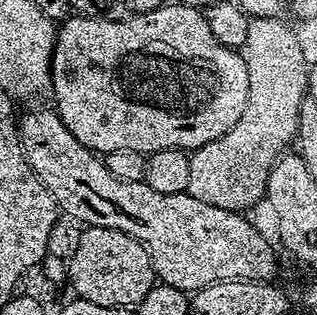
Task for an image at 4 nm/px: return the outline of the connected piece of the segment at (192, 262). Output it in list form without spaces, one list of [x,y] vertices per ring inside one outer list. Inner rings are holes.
[[[54,108],[39,109],[36,113],[27,113],[18,122],[19,138],[23,144],[23,150],[27,156],[27,162],[31,170],[37,175],[37,179],[49,191],[49,195],[56,203],[60,214],[68,213],[75,221],[80,221],[83,227],[92,229],[111,229],[113,232],[124,233],[133,239],[137,239],[137,243],[141,243],[141,247],[145,247],[145,251],[149,255],[149,259],[155,268],[156,278],[166,288],[177,289],[184,295],[194,295],[202,293],[204,289],[213,289],[221,285],[242,285],[250,287],[252,285],[263,285],[271,283],[275,277],[275,249],[269,242],[263,238],[263,233],[255,225],[250,225],[246,221],[242,212],[230,213],[227,209],[217,209],[212,205],[205,205],[193,199],[190,193],[182,193],[181,195],[157,195],[157,191],[153,191],[153,187],[149,187],[146,183],[140,181],[123,181],[117,175],[113,175],[113,171],[109,171],[109,167],[102,161],[92,150],[86,149],[81,143],[77,143],[77,139],[73,139],[73,135],[69,131],[69,127],[65,127],[65,123],[59,118],[58,112]]]

